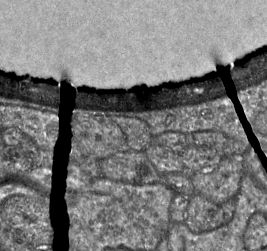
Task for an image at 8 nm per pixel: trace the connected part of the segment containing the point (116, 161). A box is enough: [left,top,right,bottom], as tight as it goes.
[100,152,161,185]

